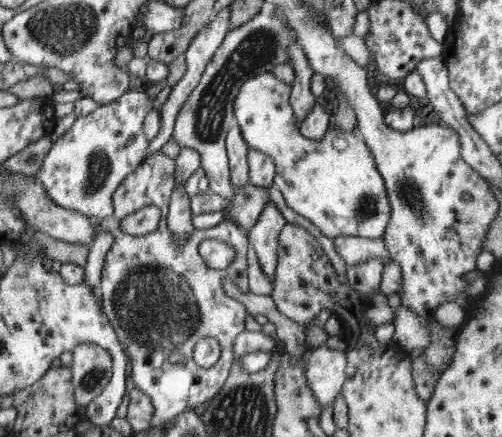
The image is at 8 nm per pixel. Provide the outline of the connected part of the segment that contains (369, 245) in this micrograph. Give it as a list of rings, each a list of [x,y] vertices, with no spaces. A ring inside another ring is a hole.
[[[338,237],[335,239],[336,251],[347,263],[348,267],[353,267],[357,263],[370,258],[382,258],[384,265],[392,261],[390,251],[380,238],[364,237]]]

